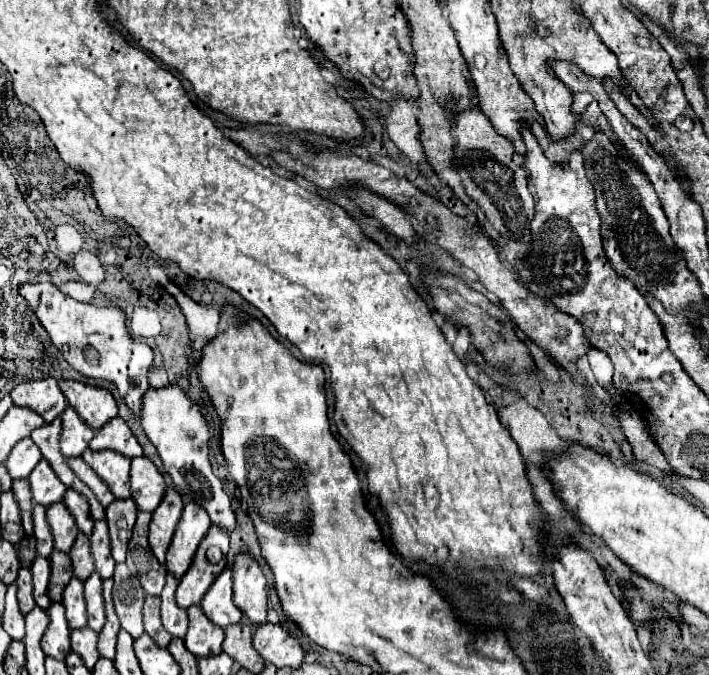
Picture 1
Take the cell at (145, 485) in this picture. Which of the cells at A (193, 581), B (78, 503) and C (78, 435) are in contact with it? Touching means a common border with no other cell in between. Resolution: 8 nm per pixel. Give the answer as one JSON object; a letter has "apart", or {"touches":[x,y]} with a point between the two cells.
{"A":"apart","B":"apart","C":"apart"}

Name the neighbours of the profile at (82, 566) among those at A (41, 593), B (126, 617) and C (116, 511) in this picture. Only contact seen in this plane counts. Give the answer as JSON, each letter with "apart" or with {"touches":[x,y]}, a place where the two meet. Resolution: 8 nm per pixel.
{"A":"apart","B":"apart","C":"apart"}

